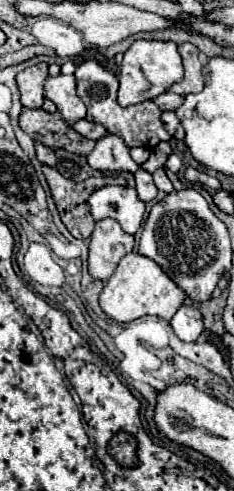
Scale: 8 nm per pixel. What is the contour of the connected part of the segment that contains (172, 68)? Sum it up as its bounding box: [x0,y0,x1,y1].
[119,40,183,106]

